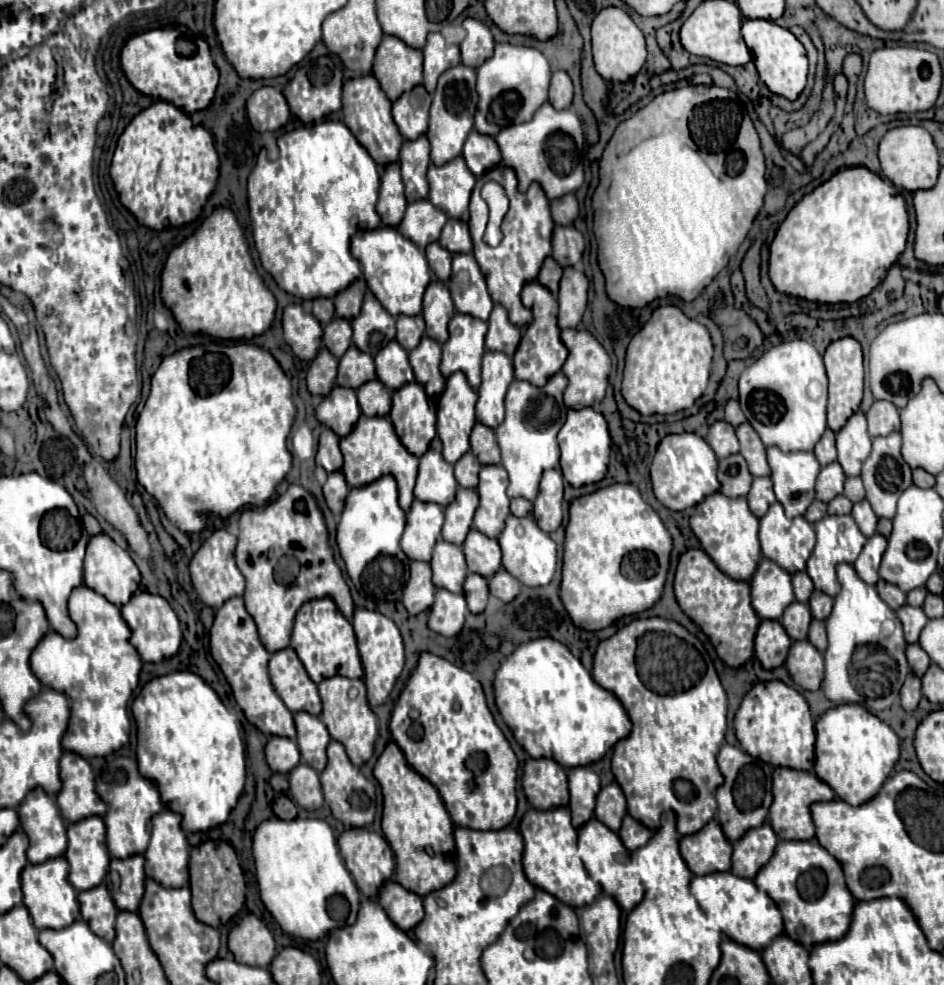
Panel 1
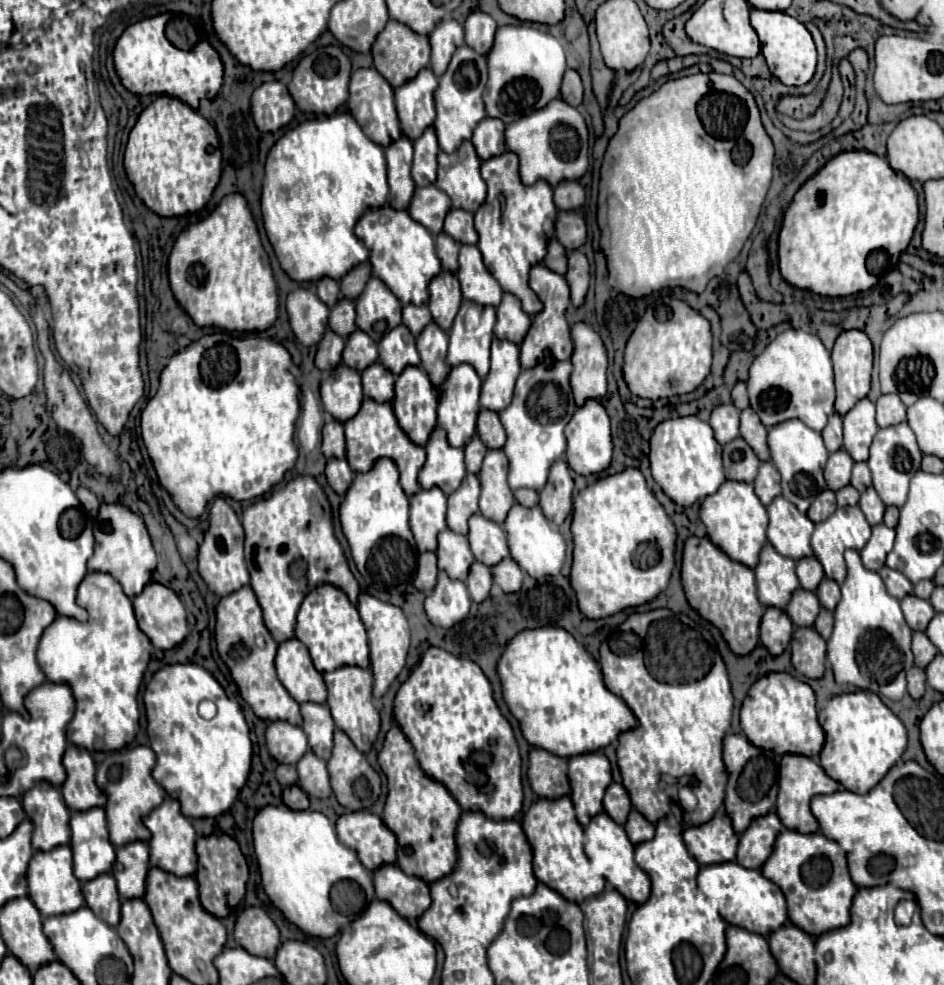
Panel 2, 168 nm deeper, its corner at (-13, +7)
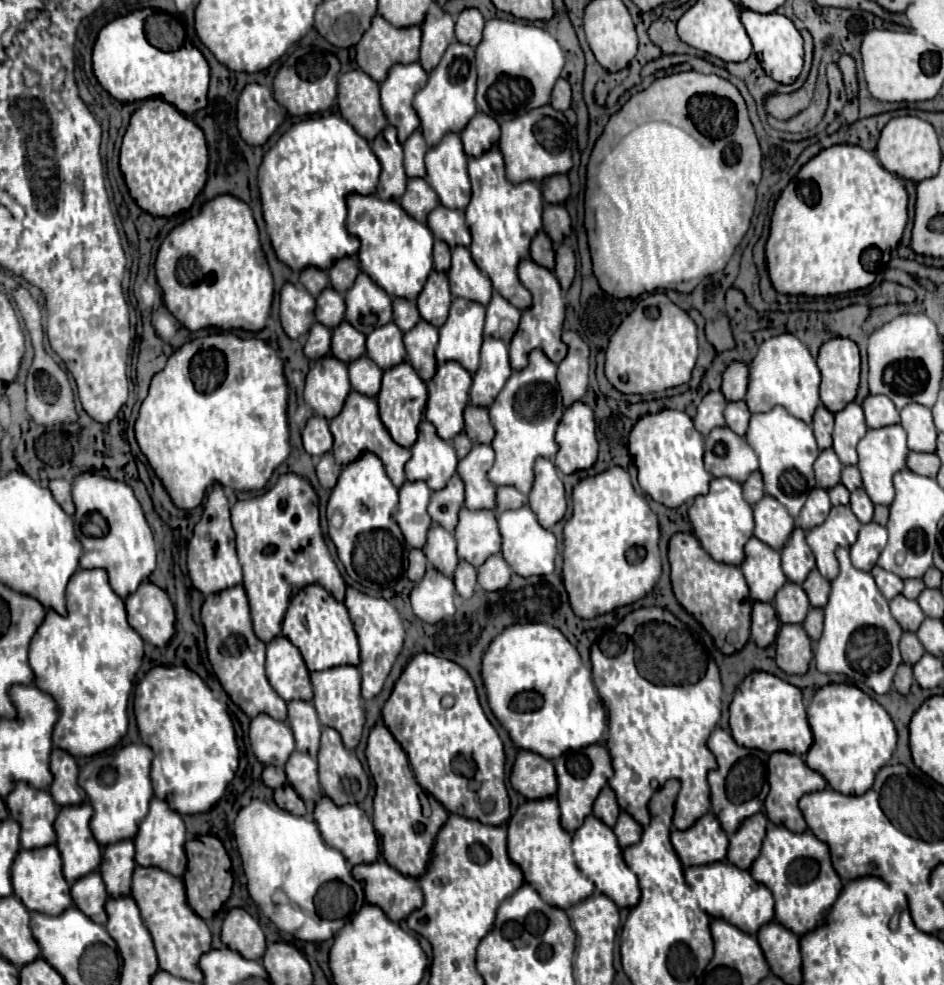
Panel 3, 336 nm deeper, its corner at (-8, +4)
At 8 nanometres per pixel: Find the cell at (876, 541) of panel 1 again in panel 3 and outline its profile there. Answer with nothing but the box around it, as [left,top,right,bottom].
[850,522,888,572]

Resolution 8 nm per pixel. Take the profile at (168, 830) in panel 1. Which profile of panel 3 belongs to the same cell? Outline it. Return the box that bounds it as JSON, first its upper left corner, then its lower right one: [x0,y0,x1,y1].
[134,798,186,876]

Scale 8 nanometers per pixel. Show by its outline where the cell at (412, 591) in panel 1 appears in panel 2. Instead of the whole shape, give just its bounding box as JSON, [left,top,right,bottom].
[415,553,437,593]

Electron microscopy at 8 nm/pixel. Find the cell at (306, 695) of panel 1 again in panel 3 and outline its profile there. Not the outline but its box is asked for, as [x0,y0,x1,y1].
[266,636,312,702]

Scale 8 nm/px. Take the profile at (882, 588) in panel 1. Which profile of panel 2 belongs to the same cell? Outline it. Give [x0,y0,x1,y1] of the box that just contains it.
[879,567,913,599]

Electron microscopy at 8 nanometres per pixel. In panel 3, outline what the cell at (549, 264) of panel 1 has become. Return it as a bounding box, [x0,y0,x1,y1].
[530,232,554,270]

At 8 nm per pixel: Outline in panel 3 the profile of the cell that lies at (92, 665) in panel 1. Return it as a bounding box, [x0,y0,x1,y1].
[30,570,144,756]

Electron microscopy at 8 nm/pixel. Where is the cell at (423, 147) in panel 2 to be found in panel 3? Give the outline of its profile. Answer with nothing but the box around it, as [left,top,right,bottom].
[404,130,428,178]

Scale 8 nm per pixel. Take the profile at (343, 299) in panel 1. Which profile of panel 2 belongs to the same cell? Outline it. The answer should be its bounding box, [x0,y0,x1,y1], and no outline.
[339,261,371,299]

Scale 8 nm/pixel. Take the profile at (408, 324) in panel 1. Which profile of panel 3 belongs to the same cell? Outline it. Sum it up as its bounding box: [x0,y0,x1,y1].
[394,298,420,332]

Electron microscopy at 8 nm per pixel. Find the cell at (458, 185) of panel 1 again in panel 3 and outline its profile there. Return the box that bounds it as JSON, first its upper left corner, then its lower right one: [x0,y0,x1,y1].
[426,134,472,210]

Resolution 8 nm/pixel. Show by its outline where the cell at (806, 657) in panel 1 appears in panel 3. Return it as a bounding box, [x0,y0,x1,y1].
[776,624,812,674]

